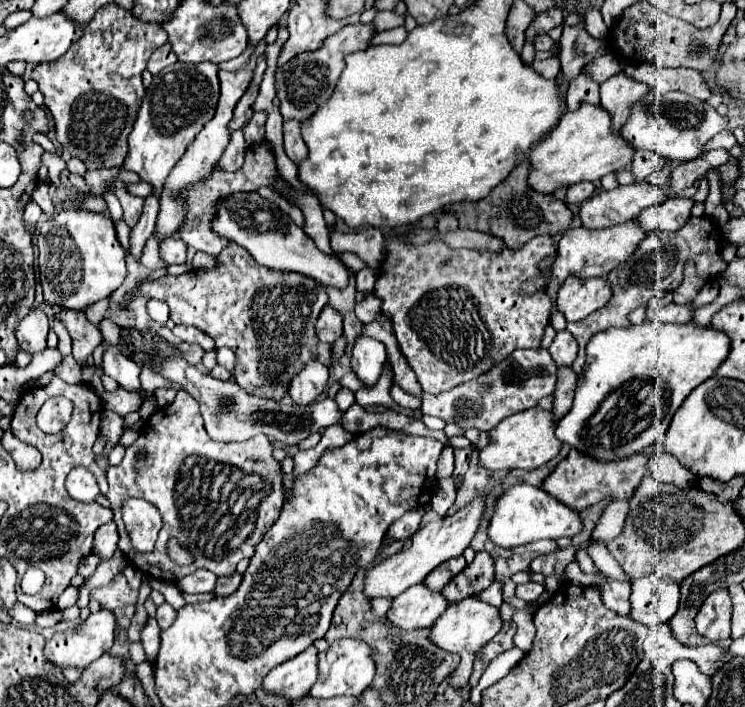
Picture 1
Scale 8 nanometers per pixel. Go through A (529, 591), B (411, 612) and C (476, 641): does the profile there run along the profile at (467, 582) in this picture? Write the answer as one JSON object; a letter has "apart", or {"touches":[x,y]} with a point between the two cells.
{"A":"apart","B":{"touches":[444,596]},"C":{"touches":[462,599]}}

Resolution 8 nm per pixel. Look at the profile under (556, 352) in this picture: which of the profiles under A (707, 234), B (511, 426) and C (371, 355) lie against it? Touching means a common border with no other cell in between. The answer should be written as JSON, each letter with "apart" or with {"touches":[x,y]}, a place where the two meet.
{"A":{"touches":[576,342]},"B":"apart","C":"apart"}

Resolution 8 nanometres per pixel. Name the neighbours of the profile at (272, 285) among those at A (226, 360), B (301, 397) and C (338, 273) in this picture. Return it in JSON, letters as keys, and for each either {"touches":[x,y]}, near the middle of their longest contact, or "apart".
{"A":{"touches":[233,351]},"B":{"touches":[302,369]},"C":{"touches":[273,268]}}

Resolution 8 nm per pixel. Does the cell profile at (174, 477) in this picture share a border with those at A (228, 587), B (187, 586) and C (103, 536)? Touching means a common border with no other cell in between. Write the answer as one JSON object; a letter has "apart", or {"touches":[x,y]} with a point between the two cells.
{"A":{"touches":[227,575]},"B":{"touches":[197,570]},"C":{"touches":[117,532]}}

